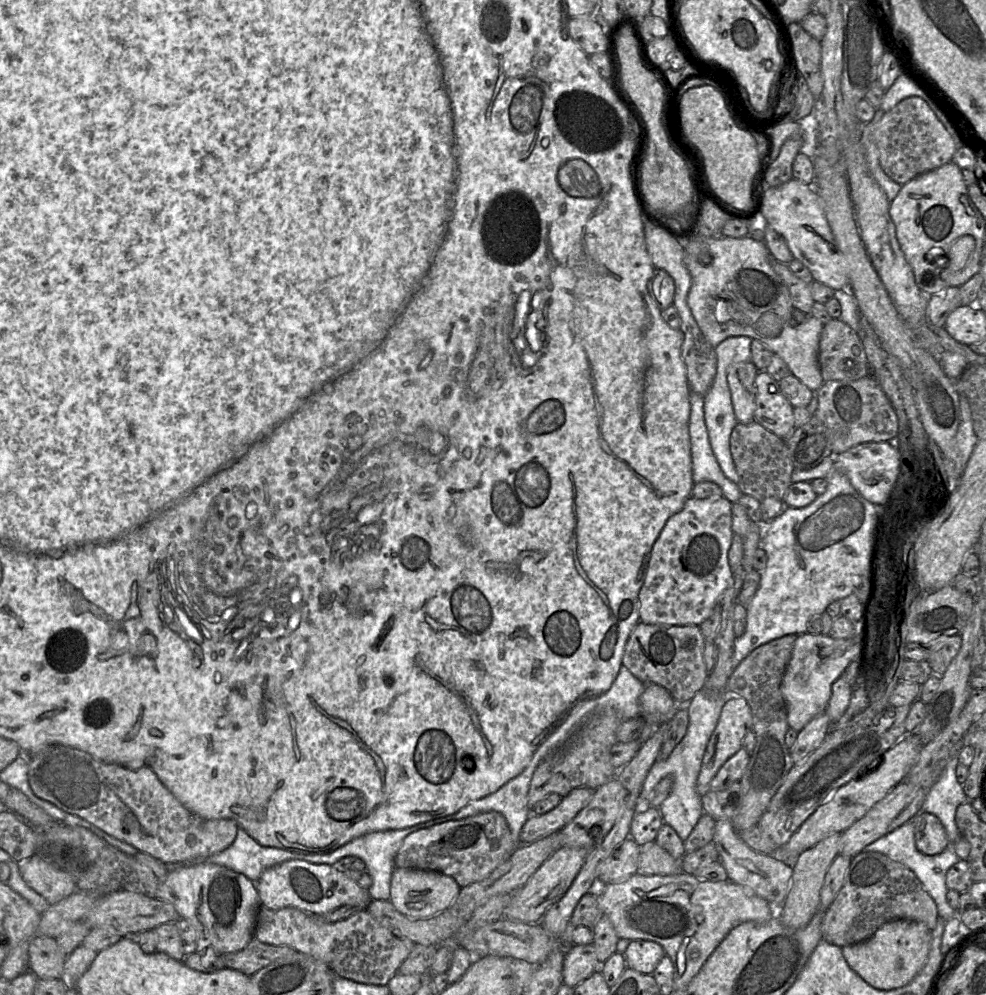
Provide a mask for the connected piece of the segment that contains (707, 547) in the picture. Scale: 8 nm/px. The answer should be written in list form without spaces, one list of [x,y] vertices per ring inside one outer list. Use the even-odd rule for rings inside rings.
[[[723,496],[708,499],[689,497],[682,510],[667,520],[653,545],[639,592],[639,621],[655,625],[699,626],[710,617],[719,598],[733,580],[733,571],[728,561],[734,535],[731,508],[732,503]]]

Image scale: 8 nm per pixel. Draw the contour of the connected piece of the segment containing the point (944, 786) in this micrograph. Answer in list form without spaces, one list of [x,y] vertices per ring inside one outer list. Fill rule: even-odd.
[[[957,755],[951,757],[939,779],[930,788],[921,808],[922,812],[939,818],[950,844],[954,844],[960,838],[955,822],[956,810],[958,806],[968,801],[962,785],[956,778],[955,771],[958,764]]]

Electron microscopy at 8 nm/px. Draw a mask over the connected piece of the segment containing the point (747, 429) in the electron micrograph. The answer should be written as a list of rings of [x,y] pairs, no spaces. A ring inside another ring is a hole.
[[[757,421],[737,423],[730,436],[730,450],[738,475],[738,487],[745,495],[761,502],[765,498],[783,499],[792,484],[794,467],[784,439],[764,428]]]

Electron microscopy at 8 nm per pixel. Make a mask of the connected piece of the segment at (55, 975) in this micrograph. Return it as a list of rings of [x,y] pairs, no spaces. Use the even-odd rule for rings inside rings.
[[[39,936],[34,937],[29,945],[29,970],[38,979],[60,979],[64,964],[68,956],[58,948],[54,938]]]

